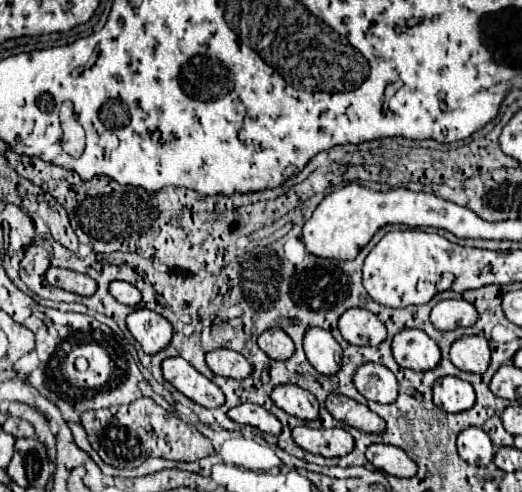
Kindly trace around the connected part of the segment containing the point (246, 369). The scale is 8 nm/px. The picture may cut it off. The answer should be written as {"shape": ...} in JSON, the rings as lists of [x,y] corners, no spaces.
{"shape":[[[213,349],[205,355],[205,361],[215,375],[231,379],[245,379],[253,371],[251,363],[241,353],[231,349]]]}

